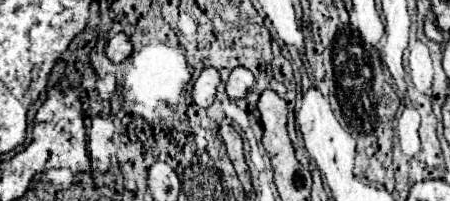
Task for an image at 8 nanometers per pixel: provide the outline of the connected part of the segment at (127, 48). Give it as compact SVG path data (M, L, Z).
M119 33L113 39L109 39L107 49L105 49L109 61L113 61L113 63L123 63L131 55L131 51L133 51L133 47L125 33Z

